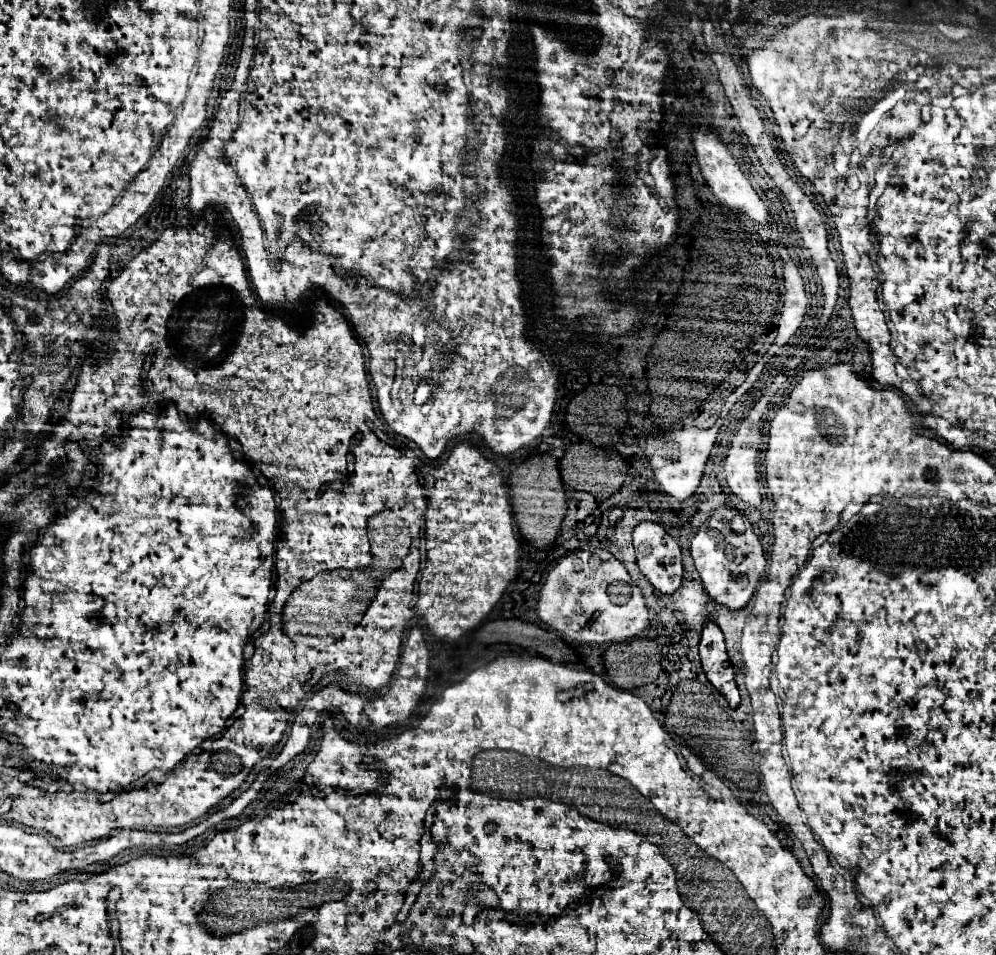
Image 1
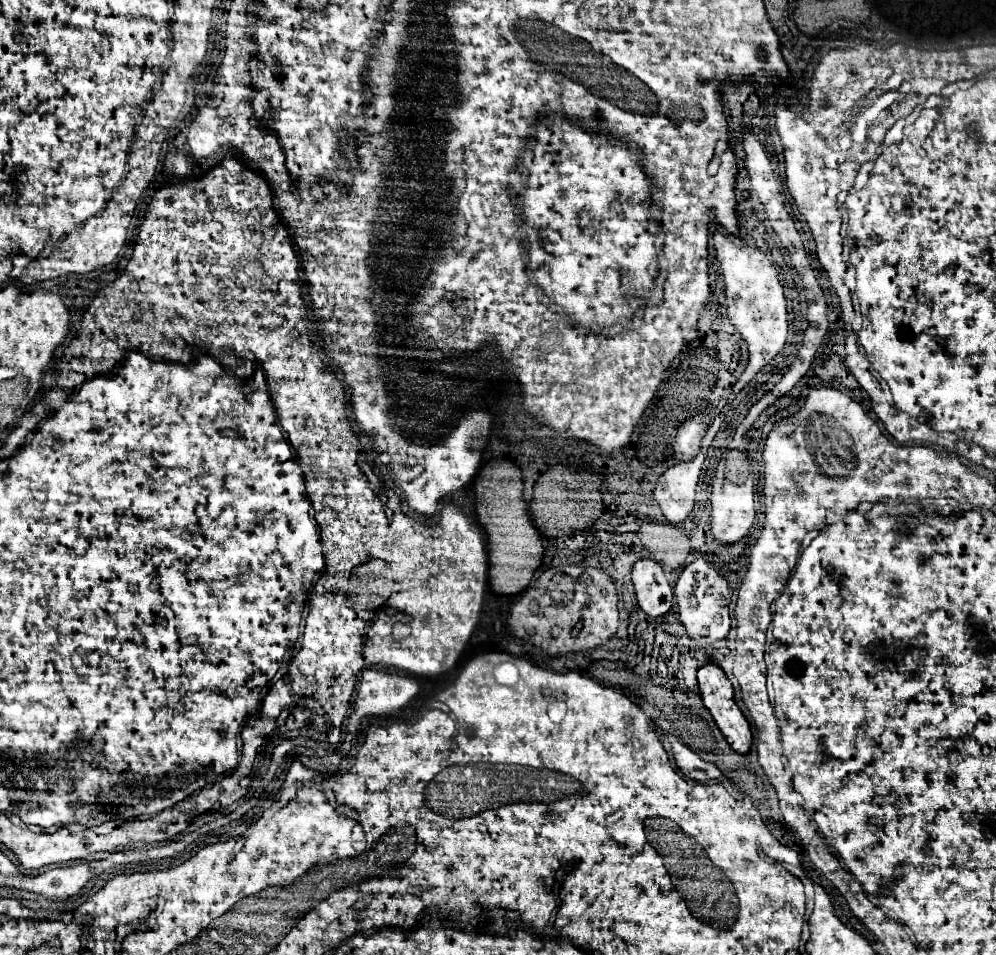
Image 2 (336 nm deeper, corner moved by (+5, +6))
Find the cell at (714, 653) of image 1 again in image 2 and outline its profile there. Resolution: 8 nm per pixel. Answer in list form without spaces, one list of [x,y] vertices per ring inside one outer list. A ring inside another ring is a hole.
[[[707,662],[697,670],[697,678],[705,708],[711,712],[731,748],[739,754],[745,754],[751,746],[751,730],[747,718],[735,702],[733,686],[725,672],[717,664]]]

